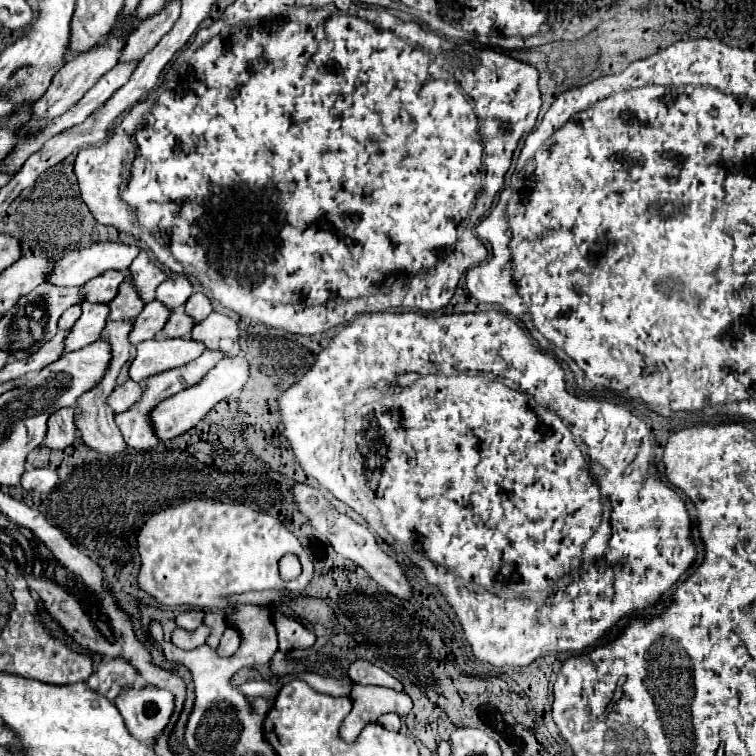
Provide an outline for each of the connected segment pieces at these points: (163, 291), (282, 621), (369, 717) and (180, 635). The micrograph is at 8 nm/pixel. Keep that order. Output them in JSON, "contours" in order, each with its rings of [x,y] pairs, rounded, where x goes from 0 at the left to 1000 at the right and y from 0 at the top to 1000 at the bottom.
{"contours":[[[[225,365],[206,381],[206,397],[212,397],[225,413],[241,407],[254,392],[254,376],[246,365]]],[[[368,806],[364,807],[361,825],[366,833],[369,858],[374,862],[407,857],[418,847],[410,833],[405,833],[397,823],[377,815]]],[[[470,905],[463,923],[467,929],[466,942],[458,947],[450,963],[450,971],[458,976],[458,981],[468,981],[476,966],[489,955],[497,955],[497,950],[508,942],[524,942],[529,947],[537,947],[545,939],[542,921],[516,910]]],[[[266,827],[259,833],[243,833],[243,831],[230,831],[228,836],[228,852],[241,857],[241,860],[257,860],[272,849],[278,839],[275,828]]]]}

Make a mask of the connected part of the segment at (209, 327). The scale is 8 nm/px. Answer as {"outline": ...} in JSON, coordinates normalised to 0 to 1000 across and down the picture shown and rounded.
{"outline":[[[280,413],[272,423],[257,431],[254,450],[267,452],[275,463],[288,463],[299,474],[312,474],[317,468],[315,458],[315,429],[299,415]]]}

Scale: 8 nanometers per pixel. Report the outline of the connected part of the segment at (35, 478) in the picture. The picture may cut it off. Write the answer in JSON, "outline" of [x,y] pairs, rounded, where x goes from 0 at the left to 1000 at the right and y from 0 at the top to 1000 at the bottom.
{"outline":[[[45,619],[29,627],[29,646],[48,651],[66,651],[77,640],[77,627],[66,619]]]}

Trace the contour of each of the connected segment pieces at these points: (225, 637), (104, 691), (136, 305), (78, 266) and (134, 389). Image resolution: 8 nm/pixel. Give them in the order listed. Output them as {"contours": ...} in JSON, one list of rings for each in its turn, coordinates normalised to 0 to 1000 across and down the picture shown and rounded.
{"contours":[[[[302,828],[299,831],[286,858],[287,865],[292,869],[307,868],[317,854],[317,836],[312,832],[302,833],[302,831],[308,829]]],[[[160,869],[135,873],[114,905],[124,915],[140,921],[146,929],[153,929],[156,918],[167,907],[183,905],[183,889],[177,889],[177,884],[172,884],[172,878],[167,878],[167,873]]],[[[164,370],[156,381],[156,392],[143,402],[143,407],[143,423],[177,423],[177,418],[188,413],[190,399],[183,397],[183,386],[172,381],[172,370]]],[[[127,320],[116,328],[93,333],[87,341],[79,341],[61,365],[61,373],[79,381],[108,378],[114,370],[143,357],[164,360],[183,333],[185,328],[177,323],[169,325],[156,320]]],[[[169,503],[169,505],[164,505],[161,511],[153,511],[148,519],[146,519],[146,524],[143,524],[143,534],[146,534],[146,540],[156,548],[156,545],[164,545],[167,540],[172,540],[180,529],[183,529],[183,524],[188,524],[188,508],[177,508],[175,503]]]]}

